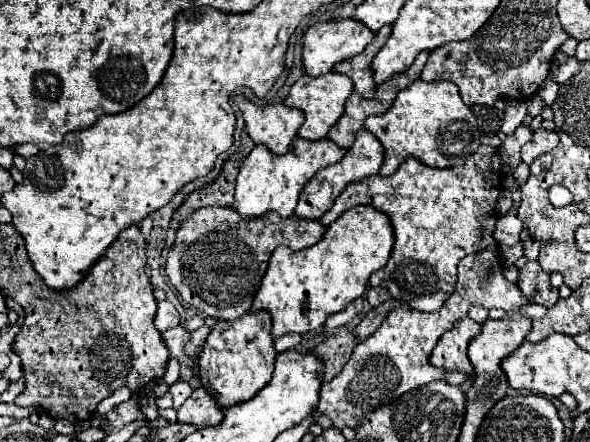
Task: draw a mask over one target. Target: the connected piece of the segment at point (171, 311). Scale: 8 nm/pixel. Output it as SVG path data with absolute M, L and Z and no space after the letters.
M158 301L158 311L154 317L154 327L162 333L170 327L176 327L180 323L180 315L176 311L176 307L170 301Z

